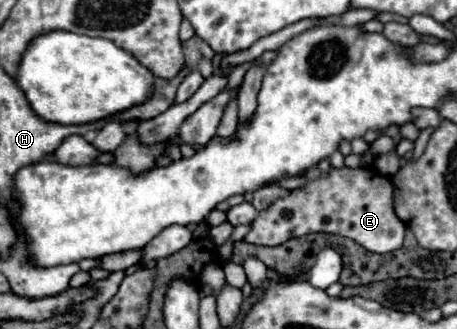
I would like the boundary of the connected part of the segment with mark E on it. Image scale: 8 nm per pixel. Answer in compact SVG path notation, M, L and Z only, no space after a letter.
M311 167L303 175L309 177L309 183L301 189L291 191L287 197L277 199L267 211L261 211L251 225L245 241L255 245L281 245L293 237L303 237L309 233L333 233L353 239L361 247L371 253L389 253L403 245L405 223L395 215L395 201L393 201L393 183L389 177L379 175L375 169L331 169L329 177L319 177L319 169Z

